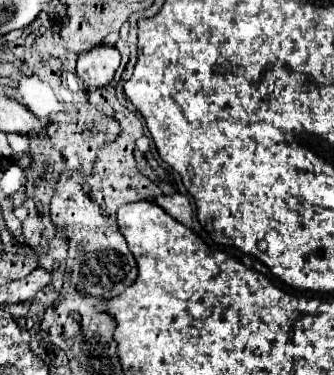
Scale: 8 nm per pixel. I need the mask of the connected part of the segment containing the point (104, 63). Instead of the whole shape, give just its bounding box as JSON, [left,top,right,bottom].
[76,46,120,88]

